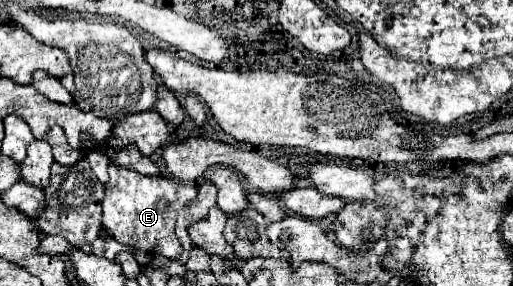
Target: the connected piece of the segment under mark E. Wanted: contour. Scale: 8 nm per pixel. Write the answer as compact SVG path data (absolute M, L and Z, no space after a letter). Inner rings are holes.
M114 162L108 166L108 174L110 180L106 184L106 196L102 200L102 228L120 244L132 246L146 254L162 254L170 260L176 260L182 252L180 240L174 234L176 214L196 198L198 186L182 184L164 176L144 176Z

